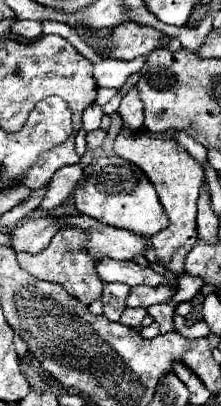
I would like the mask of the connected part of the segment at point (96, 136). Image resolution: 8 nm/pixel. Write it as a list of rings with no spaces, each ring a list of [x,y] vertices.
[[[93,130],[93,132],[89,132],[87,134],[87,152],[95,152],[103,144],[105,134],[107,134],[105,130]]]

